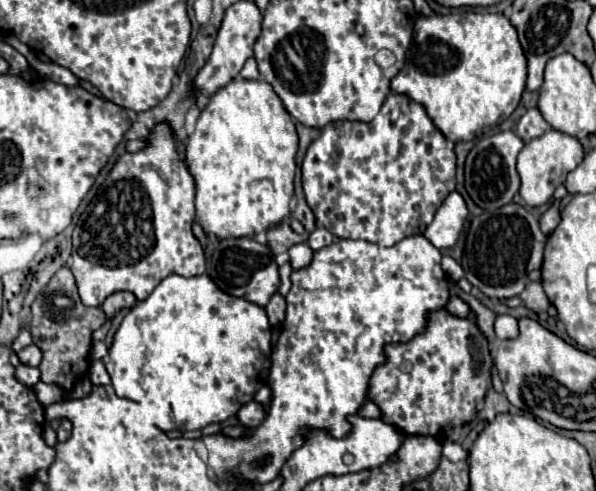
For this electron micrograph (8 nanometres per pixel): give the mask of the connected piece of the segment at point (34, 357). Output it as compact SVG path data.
M30 344L28 348L24 348L24 350L20 350L20 352L18 352L18 358L20 358L20 362L22 362L22 364L38 366L38 364L42 362L42 352L40 352L40 348L38 348L36 344Z

